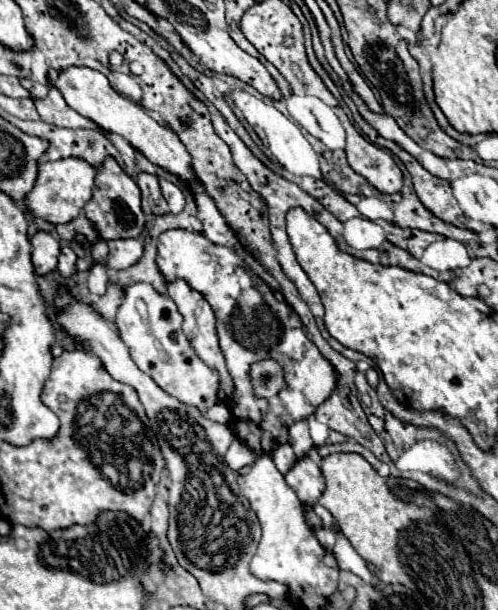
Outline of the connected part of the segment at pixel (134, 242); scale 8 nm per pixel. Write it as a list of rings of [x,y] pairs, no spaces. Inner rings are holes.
[[[114,239],[114,241],[106,241],[108,245],[108,257],[106,257],[106,267],[118,271],[118,269],[126,269],[134,263],[138,263],[138,259],[142,257],[142,239]]]

